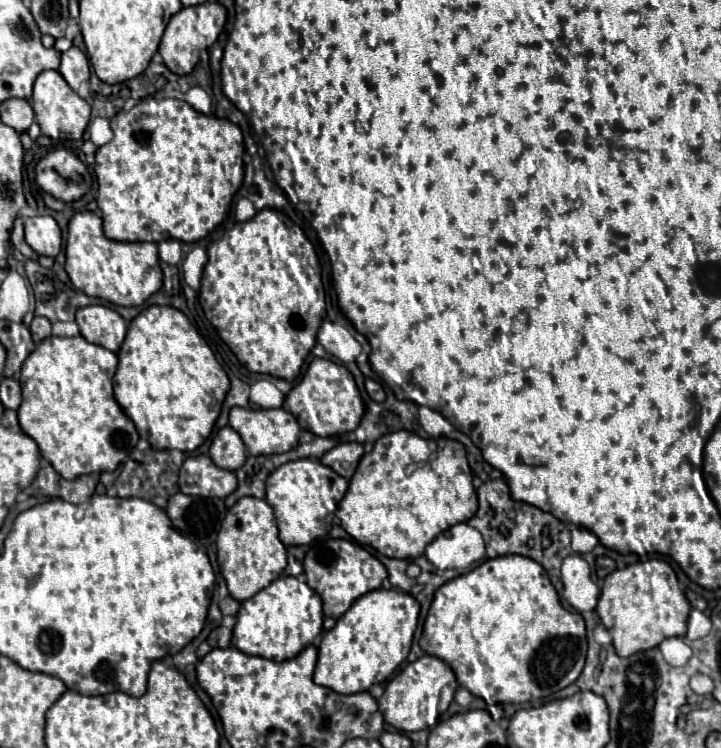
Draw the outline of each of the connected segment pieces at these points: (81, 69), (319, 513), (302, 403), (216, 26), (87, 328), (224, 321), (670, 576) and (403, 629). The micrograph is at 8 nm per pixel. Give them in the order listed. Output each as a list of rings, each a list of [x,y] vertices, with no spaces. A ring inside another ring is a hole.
[[[71,46],[67,52],[61,54],[59,72],[63,74],[67,84],[73,90],[77,90],[81,86],[81,82],[89,80],[89,60],[77,46]]]
[[[301,458],[275,468],[267,480],[267,502],[275,510],[281,542],[285,546],[311,544],[313,540],[327,536],[337,504],[345,496],[347,486],[349,484],[343,476],[321,464],[317,458]]]
[[[315,358],[309,364],[301,382],[295,384],[285,396],[283,408],[297,416],[297,422],[303,430],[309,430],[315,436],[323,438],[355,430],[363,416],[363,400],[351,372],[345,366],[325,358]]]
[[[205,2],[205,4],[197,4],[193,8],[181,8],[177,14],[173,14],[165,28],[165,34],[161,38],[161,44],[159,44],[159,54],[163,56],[165,66],[179,76],[189,74],[193,70],[193,66],[199,62],[199,52],[203,48],[209,48],[221,34],[225,16],[227,16],[225,6],[219,2]]]
[[[101,304],[79,308],[77,326],[91,344],[99,344],[111,352],[119,350],[127,332],[127,322],[115,310]]]
[[[265,208],[255,218],[237,222],[221,240],[207,248],[207,256],[199,290],[199,302],[207,320],[247,370],[293,382],[303,360],[315,346],[315,336],[325,314],[321,266],[313,244],[287,214]]]
[[[663,560],[637,562],[611,572],[603,582],[599,604],[595,608],[601,624],[609,630],[619,656],[657,648],[661,640],[671,636],[685,636],[689,610],[691,606],[677,584],[673,568]]]
[[[373,590],[357,598],[335,626],[323,632],[313,680],[337,694],[355,694],[385,682],[407,658],[419,620],[419,602],[399,590]]]

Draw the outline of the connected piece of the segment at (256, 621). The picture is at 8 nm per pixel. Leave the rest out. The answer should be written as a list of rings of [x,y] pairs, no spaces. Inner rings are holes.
[[[283,574],[273,584],[257,592],[253,598],[241,602],[231,642],[245,654],[281,662],[295,658],[321,632],[323,632],[323,610],[319,594],[313,592],[303,580]]]

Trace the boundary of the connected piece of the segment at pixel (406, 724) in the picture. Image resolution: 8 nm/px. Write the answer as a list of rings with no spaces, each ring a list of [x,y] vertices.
[[[425,654],[419,660],[405,664],[401,672],[389,680],[385,694],[379,698],[379,710],[387,724],[403,732],[423,730],[427,728],[427,724],[429,728],[433,728],[453,701],[457,688],[458,683],[453,670],[437,656]]]

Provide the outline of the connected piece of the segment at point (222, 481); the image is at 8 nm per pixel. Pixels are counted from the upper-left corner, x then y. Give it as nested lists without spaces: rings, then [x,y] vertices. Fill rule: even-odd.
[[[205,454],[187,456],[179,470],[179,490],[189,496],[227,498],[237,488],[233,472],[217,468]]]

